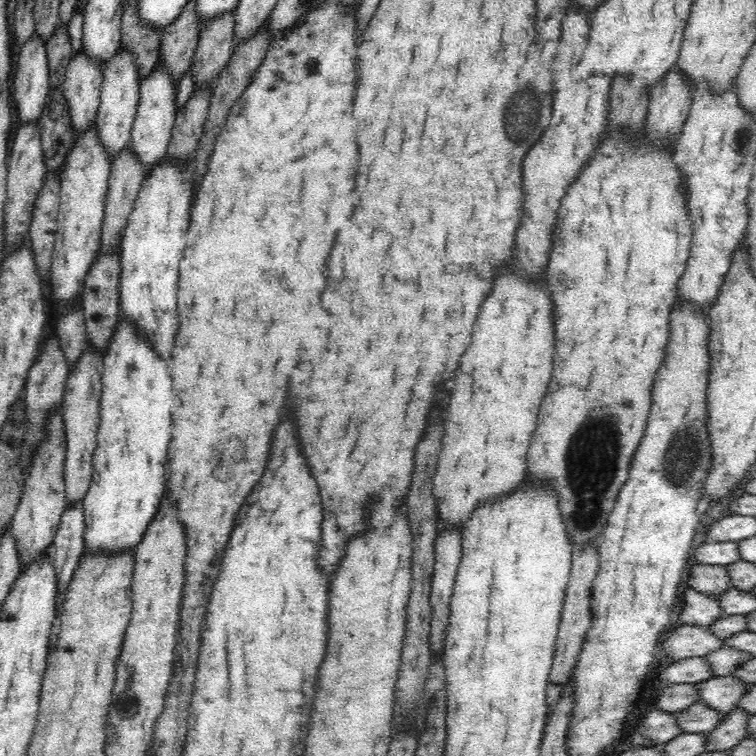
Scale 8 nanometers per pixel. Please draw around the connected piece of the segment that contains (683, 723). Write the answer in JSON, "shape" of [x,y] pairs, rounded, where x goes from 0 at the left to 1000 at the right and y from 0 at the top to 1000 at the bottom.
{"shape":[[[929,929],[915,931],[889,946],[894,948],[902,968],[913,971],[933,971],[944,966],[959,947]]]}

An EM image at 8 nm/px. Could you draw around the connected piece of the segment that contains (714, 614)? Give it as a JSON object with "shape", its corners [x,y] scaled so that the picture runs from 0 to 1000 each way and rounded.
{"shape":[[[915,778],[905,783],[905,802],[899,808],[902,825],[937,832],[959,813],[947,787],[931,787]]]}

